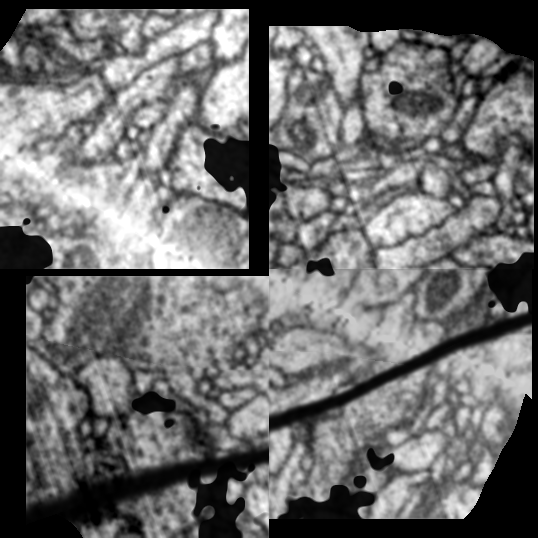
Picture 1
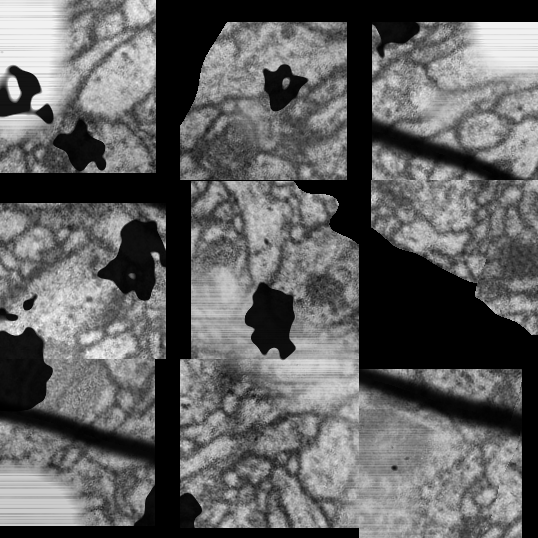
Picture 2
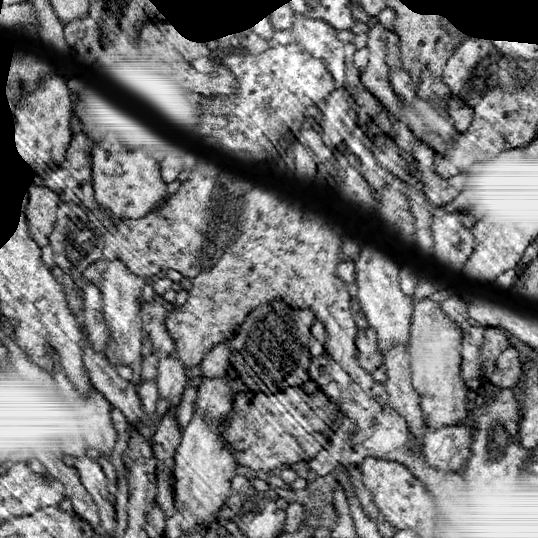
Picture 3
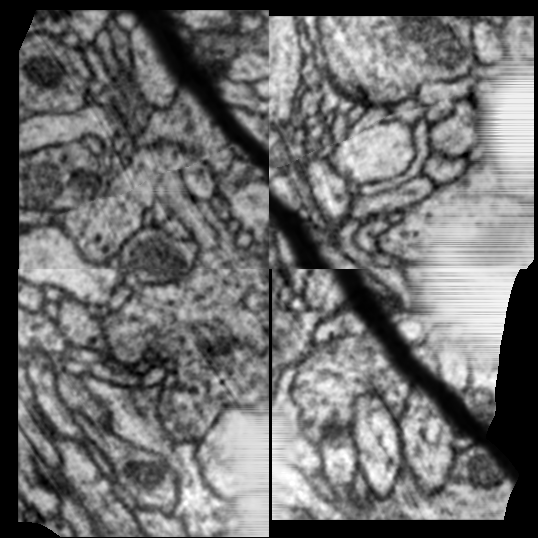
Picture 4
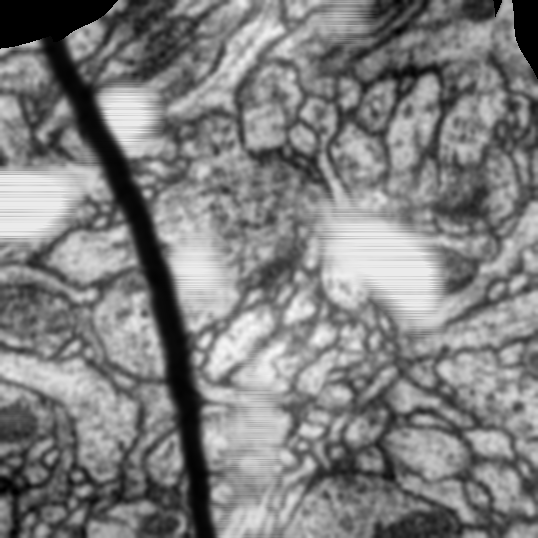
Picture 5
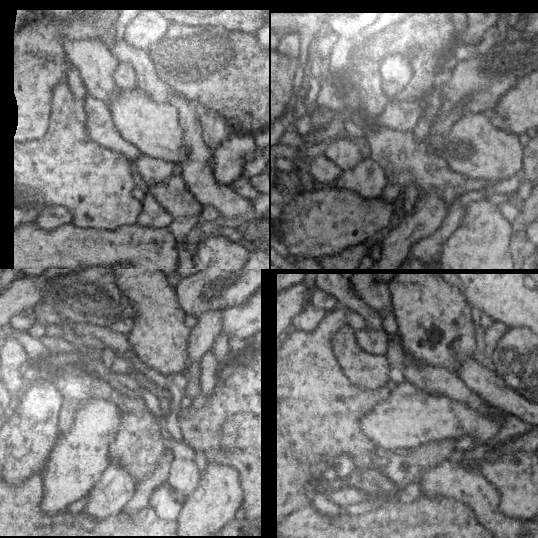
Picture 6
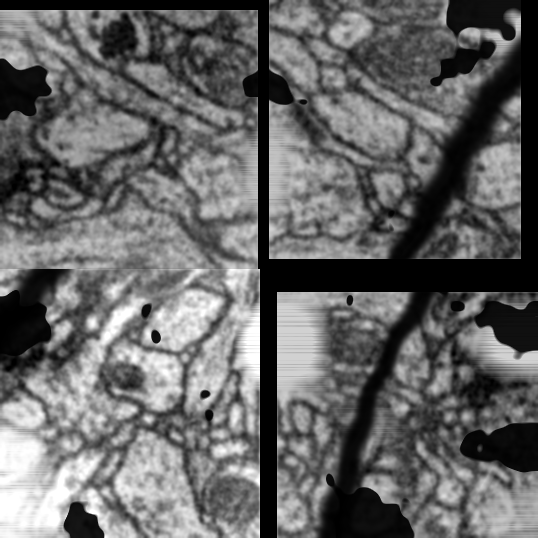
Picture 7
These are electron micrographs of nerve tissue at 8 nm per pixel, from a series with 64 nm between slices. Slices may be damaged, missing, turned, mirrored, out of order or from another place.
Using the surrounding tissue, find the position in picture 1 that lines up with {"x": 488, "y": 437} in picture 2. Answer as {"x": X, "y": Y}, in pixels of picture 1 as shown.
{"x": 83, "y": 366}

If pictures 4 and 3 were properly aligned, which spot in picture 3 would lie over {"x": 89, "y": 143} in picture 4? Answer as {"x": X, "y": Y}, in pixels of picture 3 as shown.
{"x": 290, "y": 514}

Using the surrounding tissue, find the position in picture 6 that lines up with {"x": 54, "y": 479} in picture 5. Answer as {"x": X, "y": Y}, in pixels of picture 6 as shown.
{"x": 537, "y": 214}

